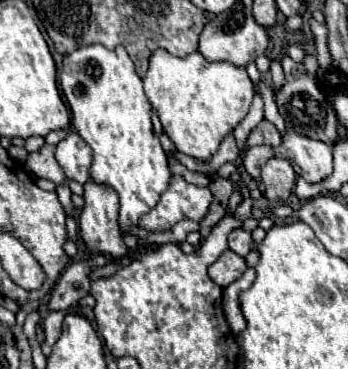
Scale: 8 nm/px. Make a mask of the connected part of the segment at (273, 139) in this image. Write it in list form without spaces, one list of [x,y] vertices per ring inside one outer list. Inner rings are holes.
[[[266,119],[262,123],[258,123],[252,133],[248,135],[248,141],[246,141],[246,149],[252,147],[252,145],[272,145],[272,147],[278,147],[282,143],[282,137],[280,133],[276,131],[276,127],[272,123],[268,123]]]

